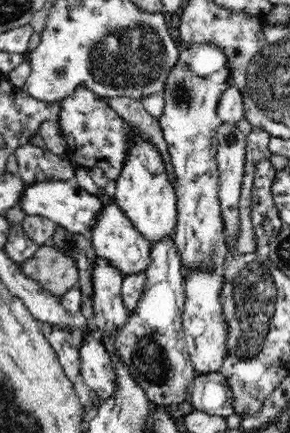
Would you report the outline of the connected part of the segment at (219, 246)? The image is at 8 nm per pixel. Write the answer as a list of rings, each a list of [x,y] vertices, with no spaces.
[[[197,44],[189,46],[185,51],[179,54],[179,61],[171,68],[169,75],[167,76],[166,83],[162,89],[162,96],[164,99],[164,108],[162,109],[162,114],[158,117],[159,125],[161,131],[163,132],[163,137],[165,143],[167,143],[167,149],[169,151],[171,163],[173,165],[175,173],[175,191],[176,191],[176,201],[178,206],[178,216],[176,221],[176,226],[174,229],[174,242],[179,253],[180,259],[182,260],[183,275],[191,275],[193,272],[203,271],[206,269],[208,272],[213,270],[223,271],[226,266],[227,261],[230,258],[230,247],[227,246],[227,235],[224,229],[224,223],[222,218],[222,213],[220,210],[220,199],[219,199],[219,180],[217,171],[217,127],[222,123],[218,118],[217,107],[219,105],[219,99],[223,95],[223,91],[227,89],[227,83],[231,80],[231,68],[227,61],[227,56],[222,52],[221,49],[217,48],[215,45],[209,44]]]

